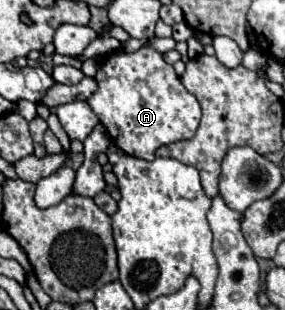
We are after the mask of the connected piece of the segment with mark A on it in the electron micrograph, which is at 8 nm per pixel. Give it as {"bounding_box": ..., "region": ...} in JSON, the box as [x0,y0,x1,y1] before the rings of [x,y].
{"bounding_box":[88,46,200,160],"region":[[[148,46],[132,54],[114,52],[106,56],[96,80],[98,92],[94,92],[88,104],[110,132],[112,142],[130,156],[154,160],[156,148],[194,136],[200,124],[198,100],[186,92],[174,68],[164,62],[162,54]]]}

